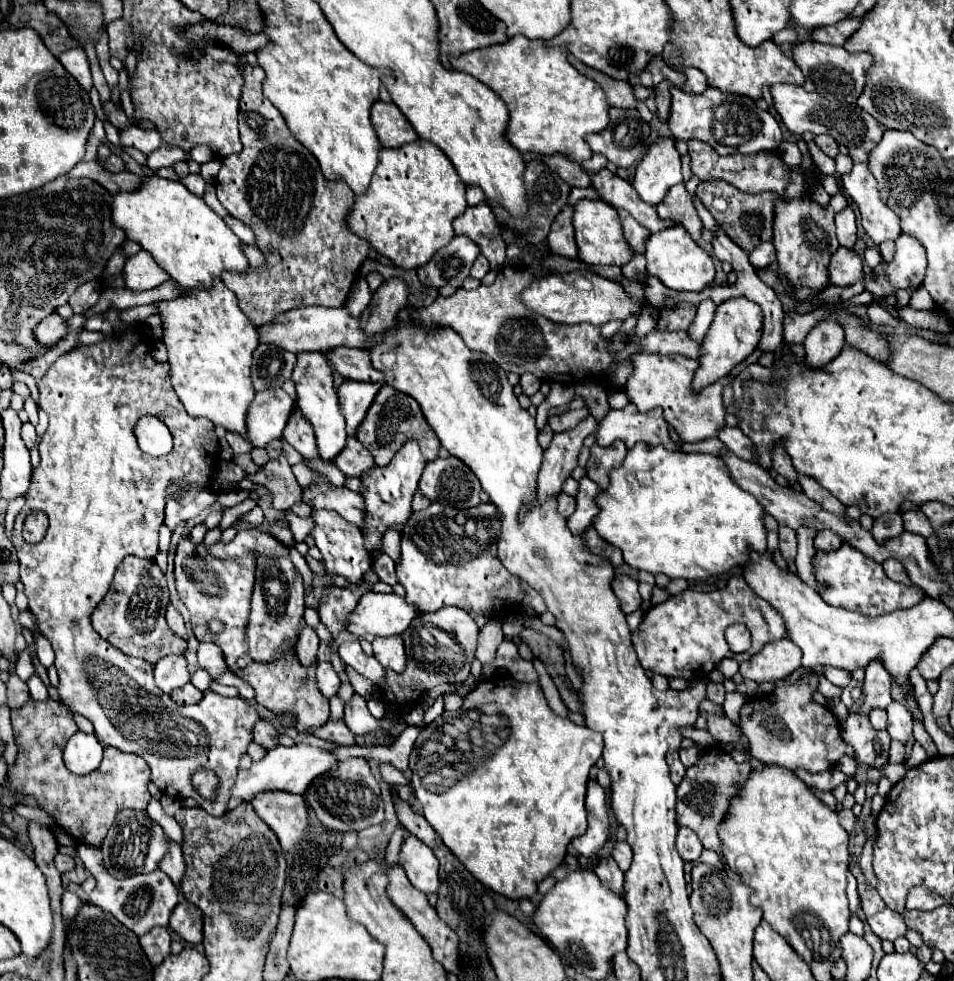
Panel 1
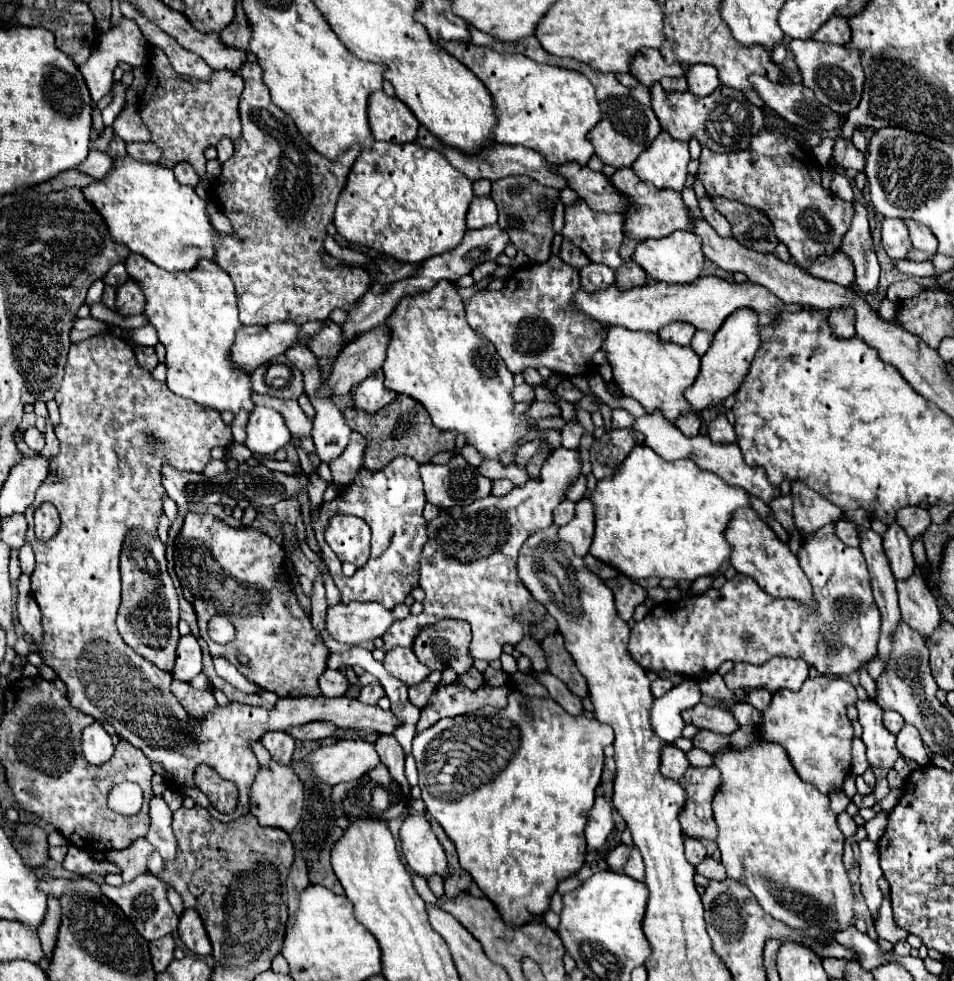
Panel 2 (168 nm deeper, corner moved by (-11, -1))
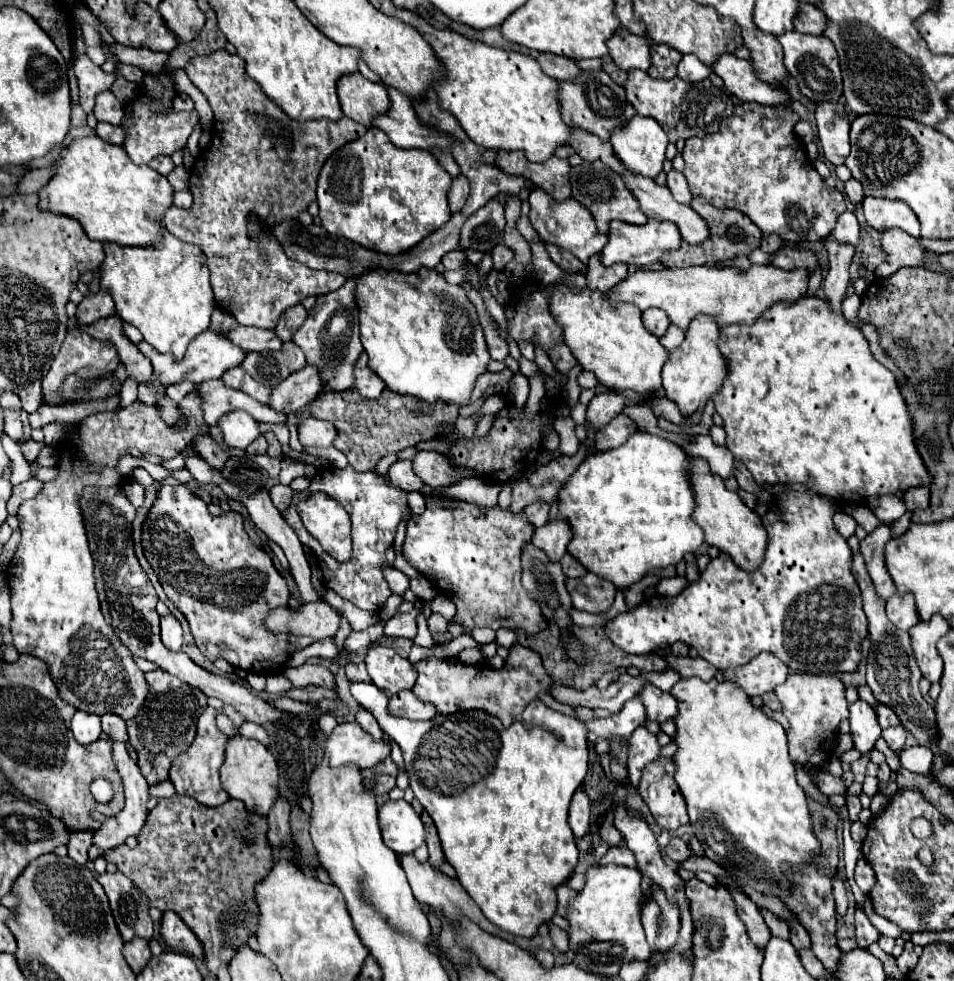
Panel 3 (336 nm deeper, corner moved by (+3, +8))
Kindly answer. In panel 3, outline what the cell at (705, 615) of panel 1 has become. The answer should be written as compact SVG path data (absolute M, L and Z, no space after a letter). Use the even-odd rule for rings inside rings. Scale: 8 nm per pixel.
M784 490L782 494L776 494L774 496L774 506L762 516L762 526L766 528L768 532L768 544L766 544L766 552L764 552L764 562L758 566L758 570L754 572L746 572L742 570L740 566L734 564L734 560L728 556L728 554L720 554L718 558L714 558L708 568L702 572L700 580L690 584L686 590L682 590L678 596L674 598L668 598L668 596L654 596L650 600L644 600L640 606L636 606L634 610L628 610L628 612L622 612L618 614L614 620L610 620L604 630L608 634L608 638L620 646L622 650L626 650L628 654L648 654L654 650L654 646L670 646L674 642L684 642L688 646L694 646L698 650L698 654L708 660L712 666L716 668L736 668L736 666L742 666L742 664L748 664L756 654L760 654L762 650L764 652L770 652L774 654L776 658L780 658L790 670L794 672L804 672L804 674L838 674L838 672L854 672L862 660L860 656L860 644L862 640L866 638L868 634L868 622L866 622L866 614L862 610L862 596L860 596L860 590L856 588L856 580L852 576L852 550L848 546L848 542L838 534L838 530L834 528L834 522L832 522L832 514L836 512L832 498L826 498L826 496L820 496L820 494L808 494L808 492L796 492L796 490Z

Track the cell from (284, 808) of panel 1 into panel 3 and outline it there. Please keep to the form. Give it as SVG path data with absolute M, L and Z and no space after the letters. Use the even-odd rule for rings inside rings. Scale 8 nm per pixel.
M240 734L228 738L224 764L220 768L220 780L224 790L232 798L244 802L248 808L256 808L262 816L268 814L270 806L274 804L274 798L278 796L278 766L274 756L266 750L264 744L244 738Z

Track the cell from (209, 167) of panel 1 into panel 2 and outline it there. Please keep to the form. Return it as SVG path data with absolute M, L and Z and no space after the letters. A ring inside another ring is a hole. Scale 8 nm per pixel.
M222 139L222 141L216 145L216 149L218 149L218 161L220 161L220 163L226 163L226 161L232 157L232 153L234 153L234 145L232 145L230 139Z

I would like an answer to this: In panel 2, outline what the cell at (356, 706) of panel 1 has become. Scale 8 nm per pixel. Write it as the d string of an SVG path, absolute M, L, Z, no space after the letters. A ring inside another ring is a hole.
M372 683L372 685L366 685L362 691L360 691L360 697L358 701L366 703L366 705L378 705L378 699L384 697L384 689L380 687L380 683Z

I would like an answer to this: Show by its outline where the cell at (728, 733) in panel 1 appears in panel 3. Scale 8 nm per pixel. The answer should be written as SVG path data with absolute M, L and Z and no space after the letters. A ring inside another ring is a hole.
M646 682L646 686L642 686L642 690L638 692L638 698L642 700L642 704L646 708L648 720L664 722L668 718L674 718L674 714L678 712L678 700L674 696L670 696L668 692L658 690L650 682Z

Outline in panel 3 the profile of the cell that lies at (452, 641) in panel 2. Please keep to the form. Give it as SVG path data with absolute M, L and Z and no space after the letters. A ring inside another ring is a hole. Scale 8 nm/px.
M430 614L430 618L428 618L428 628L430 628L430 632L436 636L436 634L444 634L448 628L448 620L446 618L442 618L440 614Z

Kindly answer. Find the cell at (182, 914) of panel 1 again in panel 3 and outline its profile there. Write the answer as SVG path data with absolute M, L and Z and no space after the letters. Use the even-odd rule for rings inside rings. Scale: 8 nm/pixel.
M164 912L162 924L160 924L160 934L162 940L166 942L168 948L176 952L184 952L196 958L204 958L204 948L202 942L192 934L192 930L178 918L174 912Z

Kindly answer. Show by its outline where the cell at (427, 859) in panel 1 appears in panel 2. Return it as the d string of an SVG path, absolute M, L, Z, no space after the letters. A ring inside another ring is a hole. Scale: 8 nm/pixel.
M412 813L404 819L400 827L400 841L406 863L414 873L422 875L424 879L432 875L442 877L446 873L448 861L444 849L422 813Z

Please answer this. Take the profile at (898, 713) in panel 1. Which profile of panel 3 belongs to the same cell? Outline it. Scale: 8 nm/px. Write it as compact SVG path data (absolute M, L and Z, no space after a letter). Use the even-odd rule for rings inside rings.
M902 726L886 728L886 730L882 730L882 738L886 740L886 744L892 752L900 754L900 750L904 748L904 742L906 742L906 730Z

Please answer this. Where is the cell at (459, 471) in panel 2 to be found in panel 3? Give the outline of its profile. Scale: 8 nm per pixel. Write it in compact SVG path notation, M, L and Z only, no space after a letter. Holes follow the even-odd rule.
M398 460L390 466L388 470L388 478L392 482L392 486L412 492L412 490L420 490L420 486L424 486L424 482L414 474L412 470L412 462L410 460Z

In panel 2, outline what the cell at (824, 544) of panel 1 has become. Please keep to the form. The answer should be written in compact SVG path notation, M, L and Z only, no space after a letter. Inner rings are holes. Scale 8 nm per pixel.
M840 519L840 521L836 521L834 523L834 527L836 527L836 535L838 535L838 539L842 539L848 547L858 547L858 533L856 533L856 527L852 525L852 523L848 523L848 521L844 521L844 519Z

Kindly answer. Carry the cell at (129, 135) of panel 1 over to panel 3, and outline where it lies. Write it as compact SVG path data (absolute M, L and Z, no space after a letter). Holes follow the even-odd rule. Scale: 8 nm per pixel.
M108 90L108 92L102 92L96 96L94 116L98 122L108 122L108 124L120 126L124 110L122 110L122 104L116 100L116 96Z

